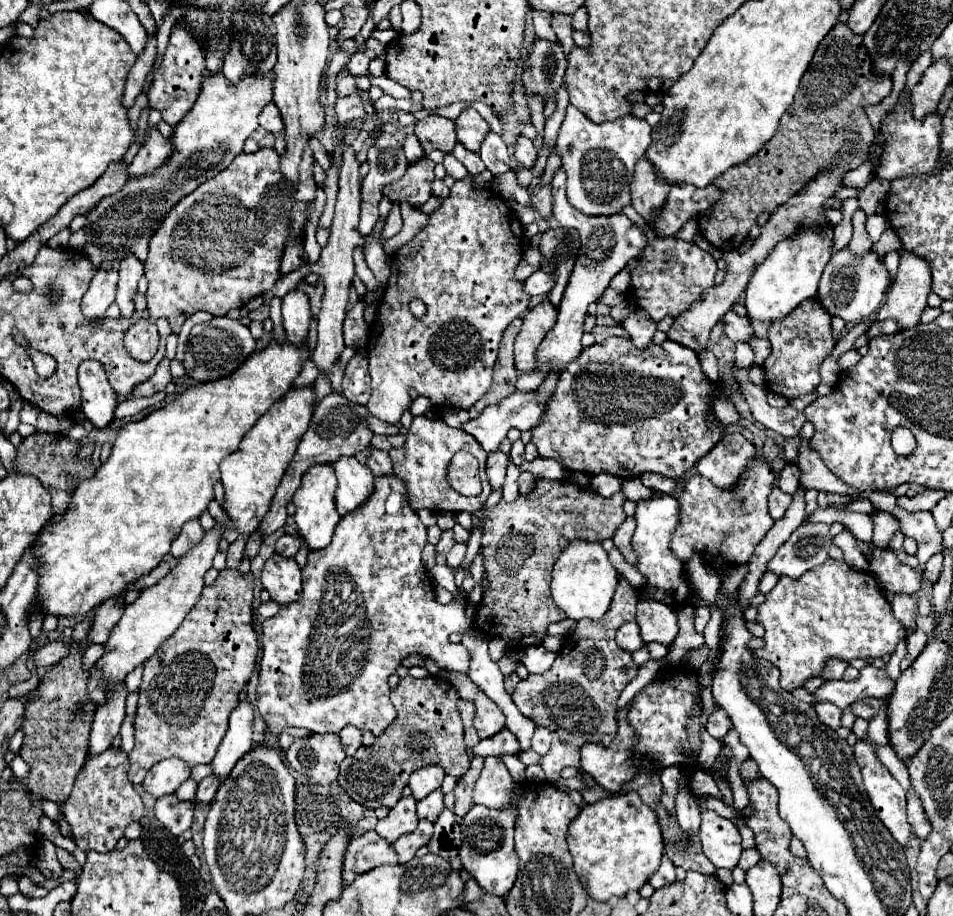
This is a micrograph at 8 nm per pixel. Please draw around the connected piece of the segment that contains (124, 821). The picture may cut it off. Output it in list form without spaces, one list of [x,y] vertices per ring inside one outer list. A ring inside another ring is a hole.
[[[108,748],[102,754],[90,756],[84,762],[84,768],[78,772],[78,778],[74,782],[74,788],[72,788],[72,794],[68,796],[68,800],[62,806],[64,808],[62,814],[64,814],[66,822],[72,826],[72,832],[74,832],[72,838],[76,842],[76,846],[80,846],[84,852],[90,852],[90,850],[110,852],[110,850],[114,850],[118,840],[124,836],[124,828],[130,822],[138,822],[142,818],[144,804],[142,804],[142,798],[138,796],[138,792],[134,790],[134,786],[128,780],[128,768],[130,768],[128,754],[122,748]]]

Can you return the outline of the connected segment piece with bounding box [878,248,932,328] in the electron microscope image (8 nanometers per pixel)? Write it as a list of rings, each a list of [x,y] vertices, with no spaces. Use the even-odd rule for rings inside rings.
[[[900,250],[900,266],[892,288],[886,294],[884,306],[878,310],[878,320],[894,318],[902,328],[912,328],[920,322],[930,294],[932,274],[928,262],[914,252]]]

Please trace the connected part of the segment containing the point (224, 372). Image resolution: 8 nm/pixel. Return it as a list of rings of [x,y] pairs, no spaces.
[[[212,318],[204,324],[196,324],[190,332],[188,350],[184,356],[184,368],[188,376],[192,376],[196,382],[212,382],[216,378],[226,378],[234,370],[238,370],[254,352],[258,350],[256,340],[252,338],[250,330],[240,324],[240,320],[232,318]]]

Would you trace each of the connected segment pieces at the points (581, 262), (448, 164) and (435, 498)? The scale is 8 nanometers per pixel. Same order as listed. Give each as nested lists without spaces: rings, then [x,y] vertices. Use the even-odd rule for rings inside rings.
[[[562,168],[556,170],[554,180],[552,180],[552,196],[554,196],[554,216],[560,222],[560,226],[564,228],[574,228],[580,234],[580,254],[576,258],[574,270],[570,274],[568,286],[564,290],[564,298],[558,306],[558,322],[556,326],[546,334],[544,342],[540,344],[540,354],[538,354],[538,362],[552,362],[552,366],[564,368],[568,362],[572,362],[574,358],[580,356],[582,352],[582,324],[584,318],[588,314],[588,304],[598,302],[598,298],[604,294],[604,290],[608,288],[610,280],[624,270],[624,266],[638,258],[640,252],[644,250],[644,246],[648,244],[646,234],[642,232],[642,228],[638,228],[632,220],[628,220],[624,214],[610,214],[610,216],[588,216],[582,214],[580,210],[572,208],[568,198],[566,198],[566,172]]]
[[[446,154],[446,158],[444,158],[444,168],[446,168],[446,174],[454,176],[456,180],[462,180],[462,178],[468,176],[468,170],[466,170],[452,154]]]
[[[416,416],[412,426],[408,428],[406,434],[406,444],[402,448],[392,448],[390,450],[390,458],[392,458],[392,466],[394,466],[394,474],[398,478],[402,478],[402,482],[406,482],[408,488],[408,504],[412,506],[412,510],[432,510],[432,512],[476,512],[484,506],[484,502],[490,496],[490,482],[484,474],[484,466],[486,466],[486,452],[484,448],[474,440],[468,438],[468,434],[464,434],[460,428],[450,428],[444,420],[436,418],[436,420],[428,420],[426,416]],[[458,452],[470,452],[478,458],[480,462],[480,474],[482,474],[482,492],[476,498],[468,498],[468,496],[460,496],[450,484],[448,484],[448,462],[452,460],[452,456]]]

